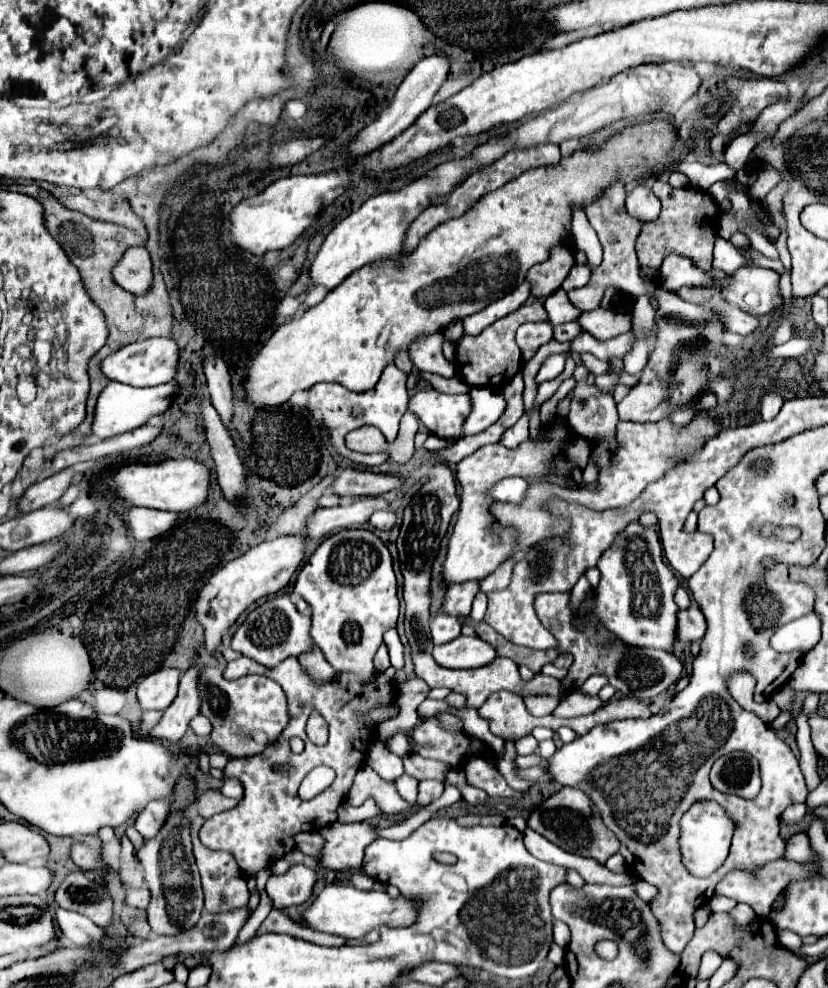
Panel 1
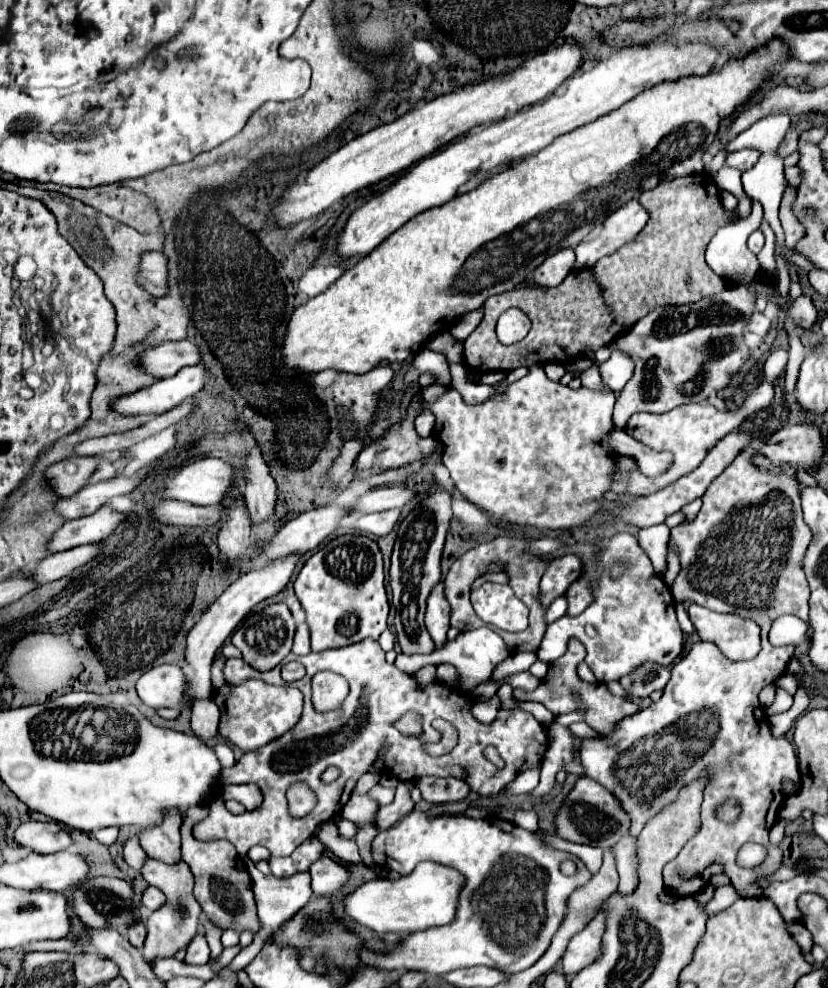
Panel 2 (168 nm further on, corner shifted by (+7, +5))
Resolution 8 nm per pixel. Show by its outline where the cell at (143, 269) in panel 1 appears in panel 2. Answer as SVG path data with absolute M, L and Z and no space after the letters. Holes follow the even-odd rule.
M144 251L144 255L140 257L136 281L140 281L140 285L146 287L150 295L162 297L166 293L166 277L166 257L158 251Z

